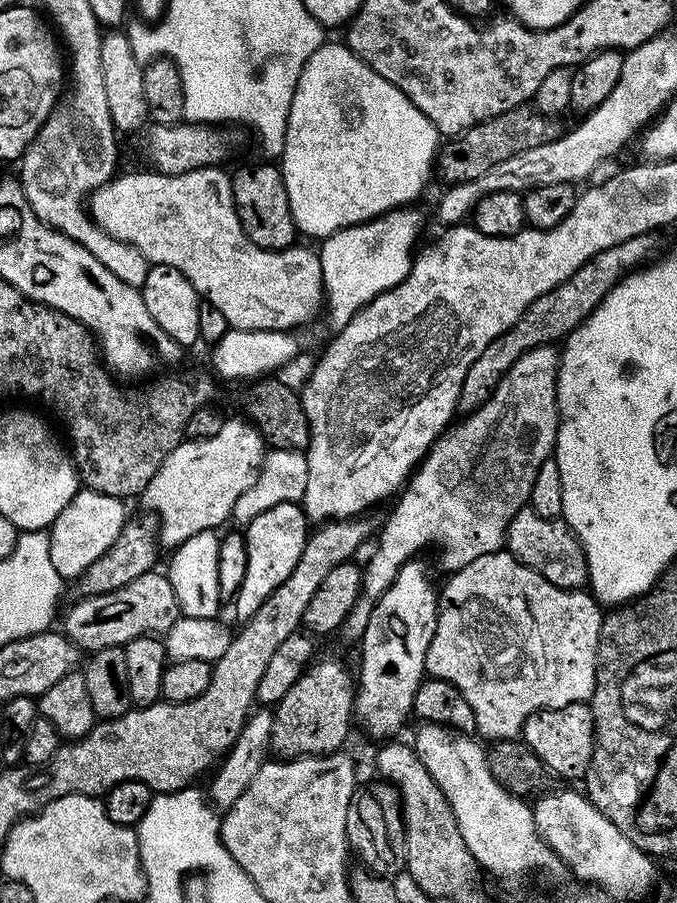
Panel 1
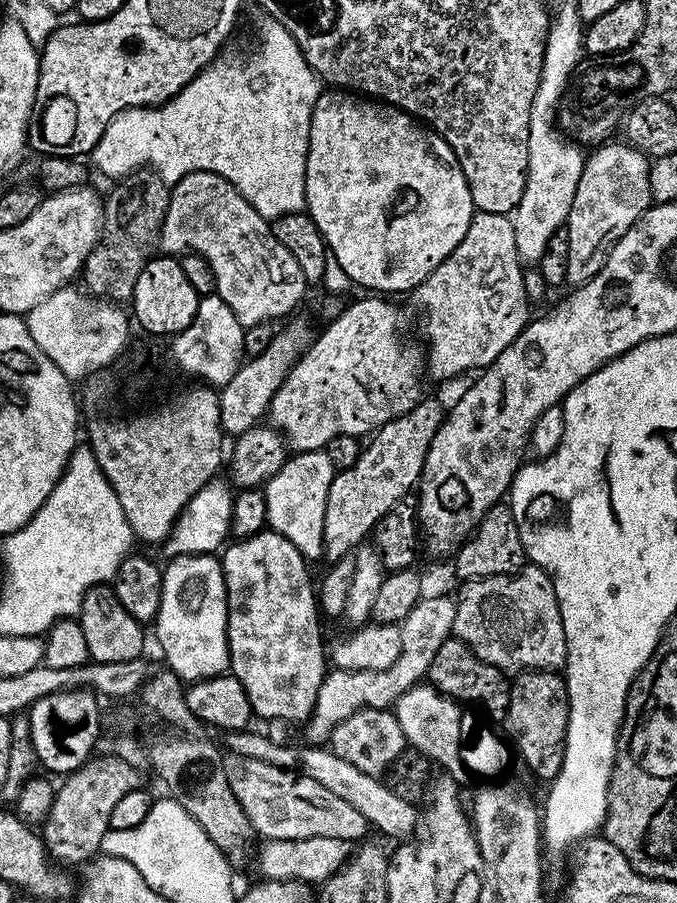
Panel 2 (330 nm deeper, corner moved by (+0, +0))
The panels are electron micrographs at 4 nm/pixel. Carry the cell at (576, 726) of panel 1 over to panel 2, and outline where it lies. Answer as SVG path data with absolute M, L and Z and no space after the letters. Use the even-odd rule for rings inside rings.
M529 670L519 673L510 684L510 706L504 715L503 727L508 727L507 739L516 743L528 768L543 782L551 782L562 770L568 729L568 681L559 671Z

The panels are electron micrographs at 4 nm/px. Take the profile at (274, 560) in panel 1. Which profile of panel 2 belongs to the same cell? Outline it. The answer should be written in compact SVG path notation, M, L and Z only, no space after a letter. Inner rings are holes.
M265 530L253 536L246 536L229 543L223 549L222 563L224 566L224 581L228 591L228 663L231 675L236 676L238 682L242 682L242 686L246 690L246 698L250 698L250 706L259 719L261 716L264 720L289 720L292 724L303 725L314 710L314 702L318 698L318 690L322 686L326 675L326 667L324 668L326 646L324 650L324 636L320 633L322 613L318 607L318 592L314 587L314 576L312 580L311 574L308 573L308 568L310 568L309 561L304 559L304 555L300 553L298 546L294 546L294 542L290 542L282 534Z

